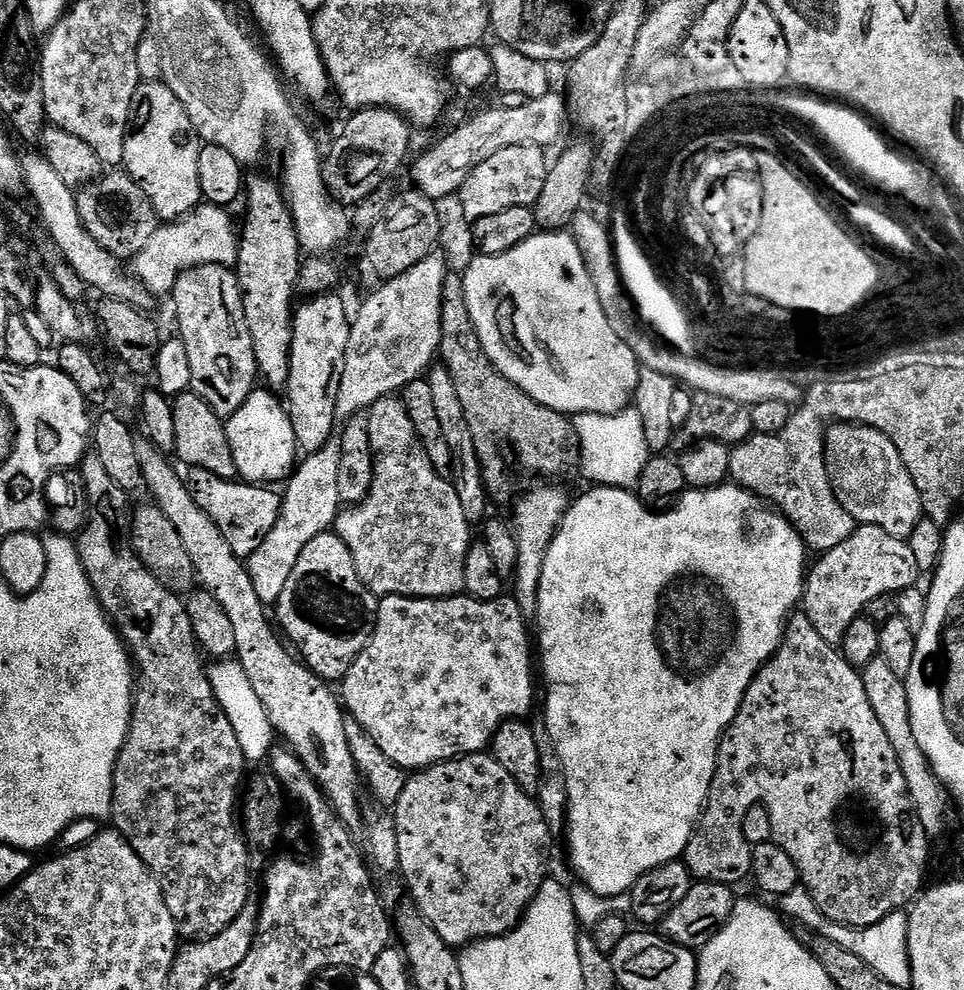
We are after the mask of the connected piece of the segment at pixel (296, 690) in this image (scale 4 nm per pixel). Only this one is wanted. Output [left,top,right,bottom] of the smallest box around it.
[136,438,362,830]

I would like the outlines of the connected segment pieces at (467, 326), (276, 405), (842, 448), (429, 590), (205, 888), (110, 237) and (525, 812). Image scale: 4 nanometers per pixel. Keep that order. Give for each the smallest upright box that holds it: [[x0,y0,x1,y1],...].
[[438,274,580,501],[225,388,299,485],[824,422,924,540],[334,395,474,600],[74,451,250,938],[76,170,158,258],[394,754,554,950]]

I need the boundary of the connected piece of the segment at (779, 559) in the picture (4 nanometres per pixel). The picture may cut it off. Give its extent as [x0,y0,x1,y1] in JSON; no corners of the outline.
[534,482,806,896]

